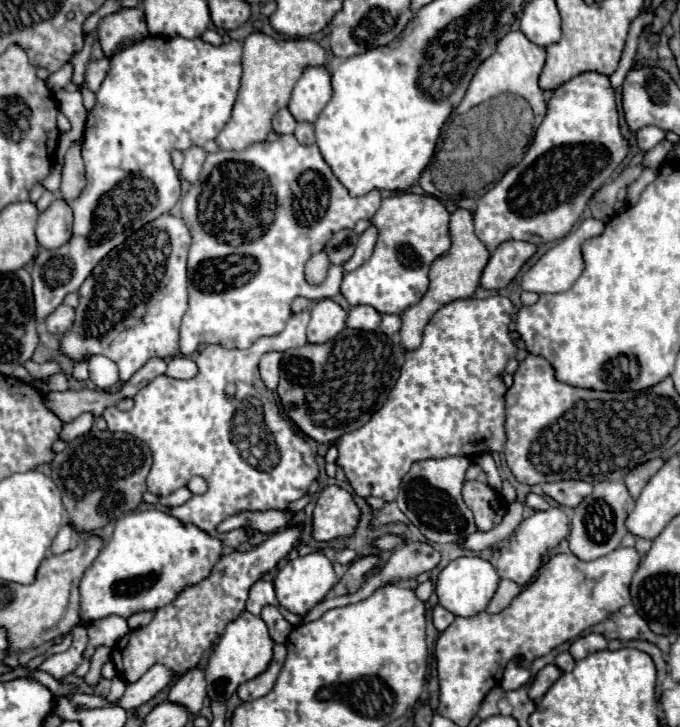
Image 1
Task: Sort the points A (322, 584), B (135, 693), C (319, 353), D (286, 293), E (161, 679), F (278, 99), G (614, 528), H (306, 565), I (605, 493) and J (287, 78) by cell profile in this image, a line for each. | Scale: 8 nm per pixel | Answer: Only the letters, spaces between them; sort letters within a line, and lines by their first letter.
A H
B E
C
D
F J
G I

